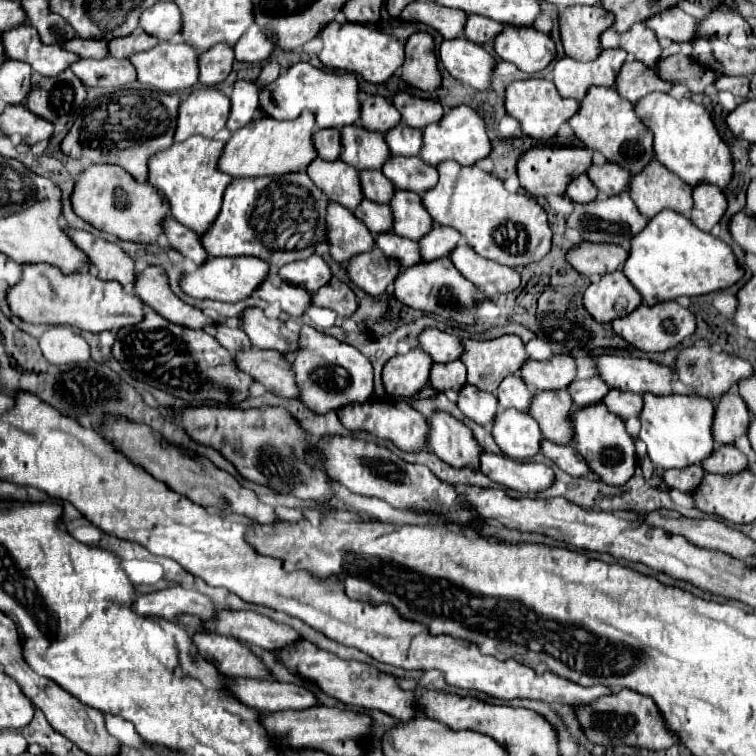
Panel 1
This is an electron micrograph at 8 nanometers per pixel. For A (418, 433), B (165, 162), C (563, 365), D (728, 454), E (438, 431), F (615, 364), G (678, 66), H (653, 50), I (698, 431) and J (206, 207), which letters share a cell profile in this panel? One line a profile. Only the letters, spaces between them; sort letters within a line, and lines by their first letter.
A
B J
C
D
E
F
G
H
I

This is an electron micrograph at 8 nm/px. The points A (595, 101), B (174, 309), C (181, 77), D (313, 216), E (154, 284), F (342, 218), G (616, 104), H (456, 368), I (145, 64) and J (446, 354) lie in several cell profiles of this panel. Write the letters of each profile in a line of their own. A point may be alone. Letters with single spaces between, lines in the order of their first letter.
A G
B E
C I
D
F
H
J

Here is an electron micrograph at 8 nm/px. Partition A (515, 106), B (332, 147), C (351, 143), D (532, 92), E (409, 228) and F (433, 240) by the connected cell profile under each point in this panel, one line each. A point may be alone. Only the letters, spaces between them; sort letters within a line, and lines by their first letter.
A D
B
C
E
F

